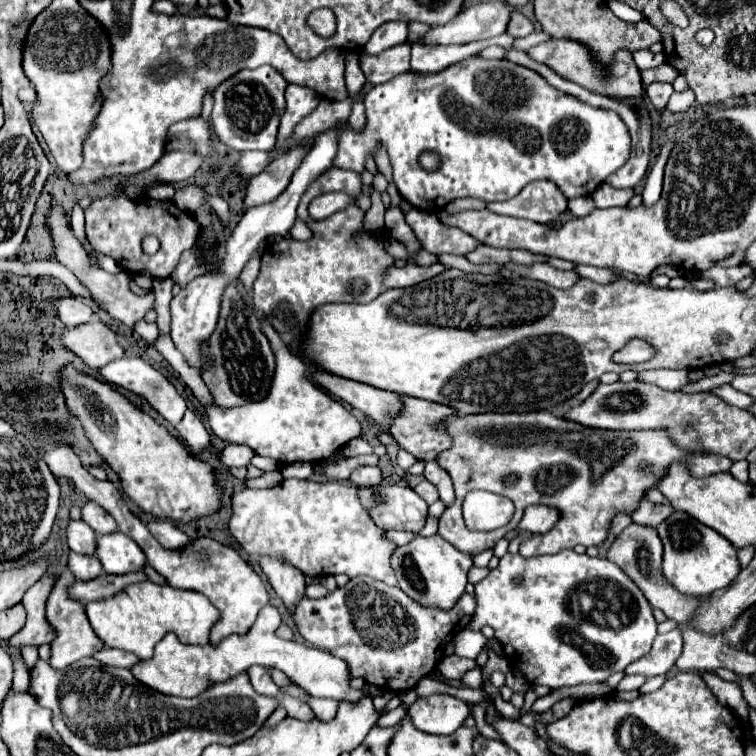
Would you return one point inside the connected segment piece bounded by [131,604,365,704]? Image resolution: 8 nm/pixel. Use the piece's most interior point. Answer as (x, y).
(175, 669)

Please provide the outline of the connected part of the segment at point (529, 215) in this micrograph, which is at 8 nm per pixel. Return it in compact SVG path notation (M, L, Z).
M541 180L527 184L517 196L505 202L487 204L487 208L497 214L525 218L539 224L551 224L566 210L567 205L568 199L555 184Z

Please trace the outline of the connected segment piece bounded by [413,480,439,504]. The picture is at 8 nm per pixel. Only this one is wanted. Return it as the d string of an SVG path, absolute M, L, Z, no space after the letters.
M423 480L421 484L417 484L415 488L413 488L427 504L433 504L435 500L439 500L439 494L437 494L437 488L431 484L431 482L427 482L427 480Z

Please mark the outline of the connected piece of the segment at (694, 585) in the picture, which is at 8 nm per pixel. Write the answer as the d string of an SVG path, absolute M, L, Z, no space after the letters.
M675 510L667 520L657 526L663 542L663 574L671 586L691 598L705 598L717 588L729 586L741 570L737 548L713 528L697 522L685 512Z

